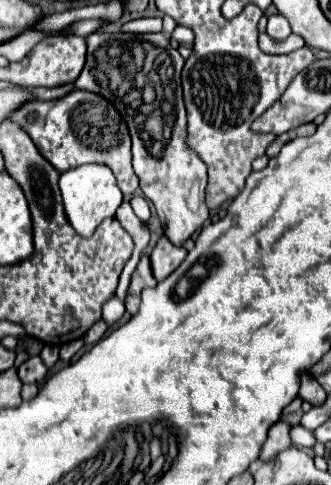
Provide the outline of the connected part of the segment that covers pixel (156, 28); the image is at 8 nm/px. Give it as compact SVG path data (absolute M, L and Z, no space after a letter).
M140 18L140 20L130 20L122 26L122 32L132 32L132 34L142 34L142 32L162 32L162 18Z

